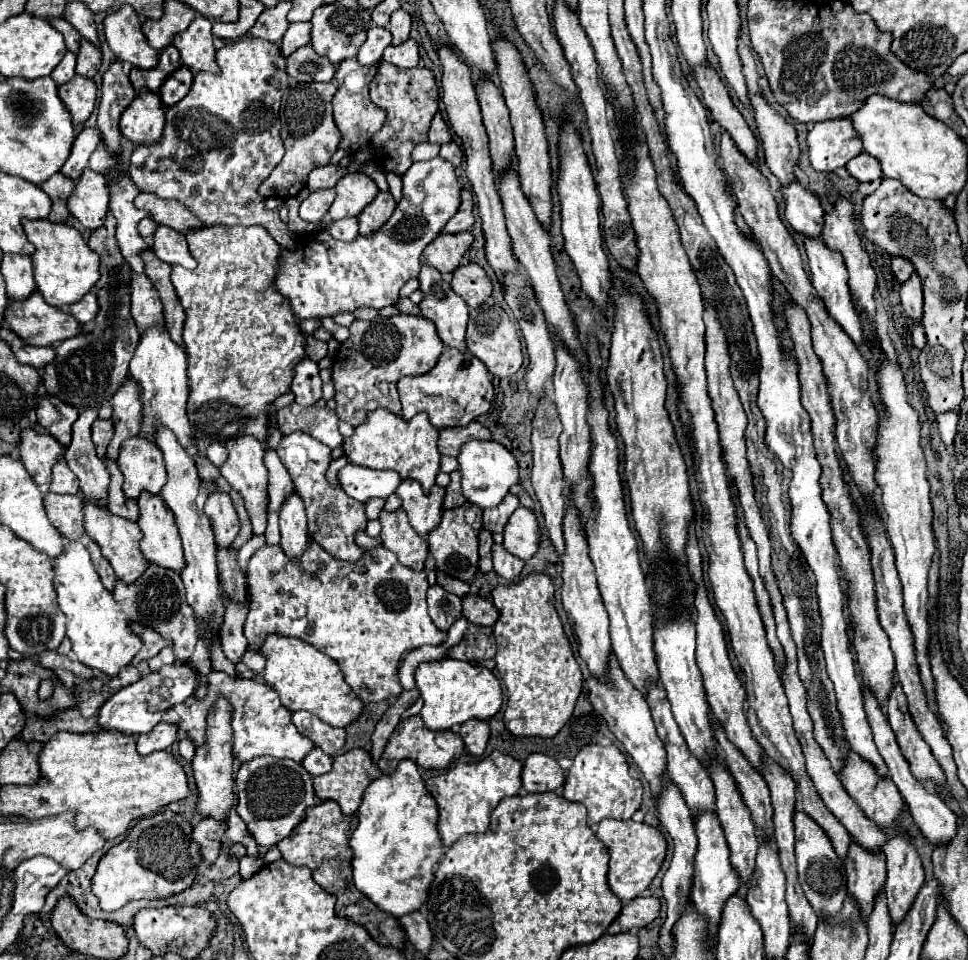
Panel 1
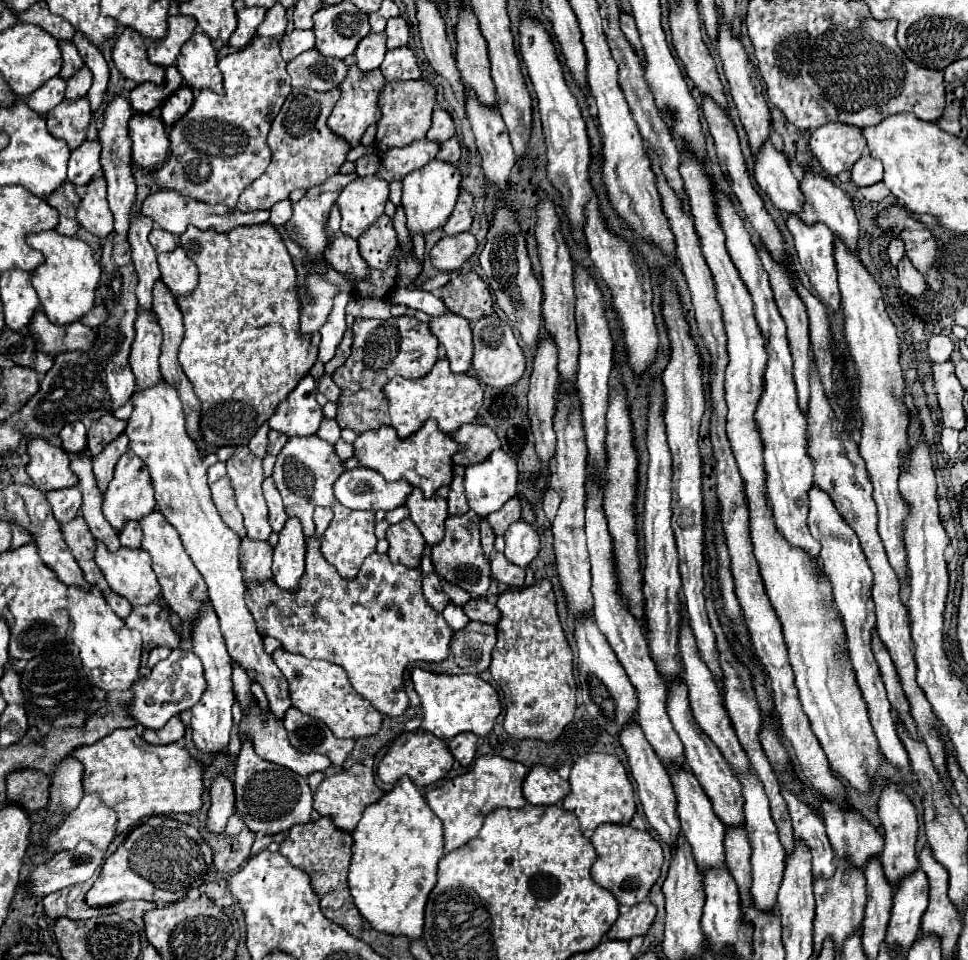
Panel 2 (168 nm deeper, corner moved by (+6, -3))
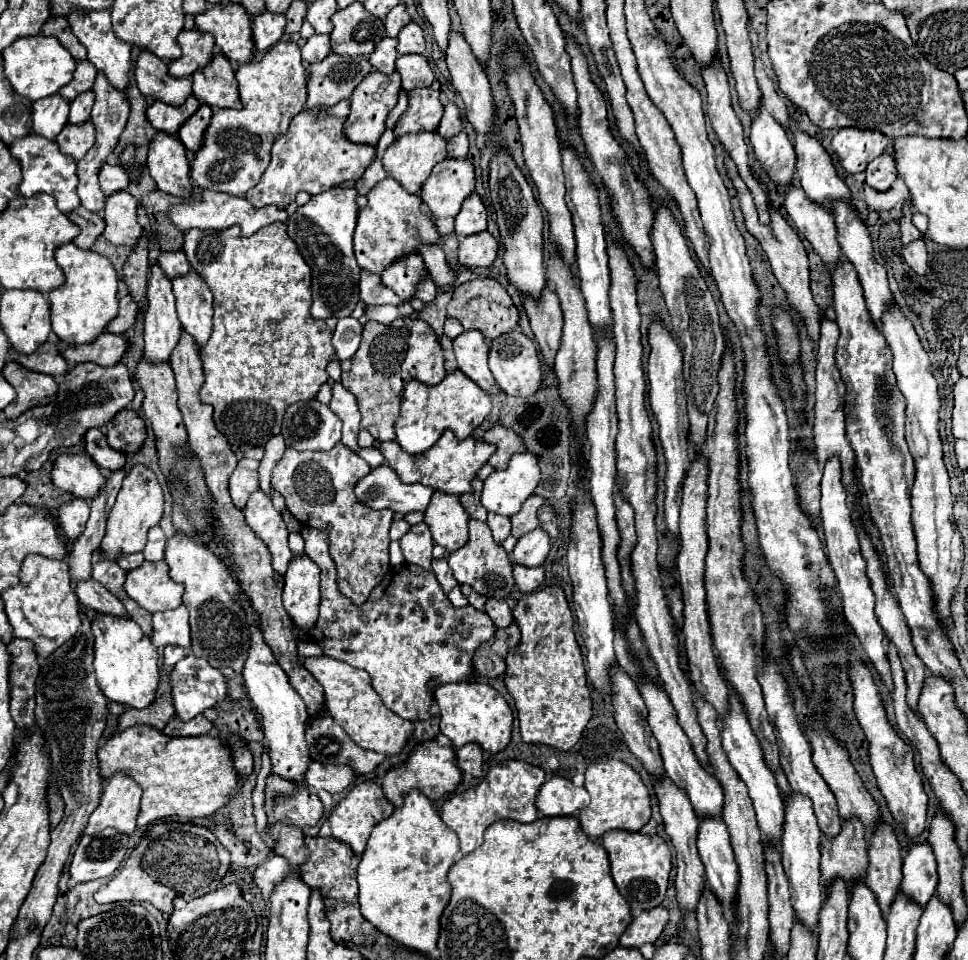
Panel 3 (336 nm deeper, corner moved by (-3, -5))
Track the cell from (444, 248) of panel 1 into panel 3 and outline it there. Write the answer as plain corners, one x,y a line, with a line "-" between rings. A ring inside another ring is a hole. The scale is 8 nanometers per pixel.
476,233
472,237
464,237
458,247
458,263
462,267
488,267
498,253
498,241
488,233

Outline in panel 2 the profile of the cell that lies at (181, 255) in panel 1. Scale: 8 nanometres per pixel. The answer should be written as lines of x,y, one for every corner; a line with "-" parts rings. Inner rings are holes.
175,249
171,253
157,255
159,269
161,269
161,281
171,291
175,299
187,297
195,291
199,271
195,263
185,255
183,249

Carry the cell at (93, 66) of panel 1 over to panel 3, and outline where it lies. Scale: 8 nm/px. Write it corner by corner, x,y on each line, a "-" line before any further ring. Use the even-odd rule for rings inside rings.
84,91
82,95
78,95
72,103
70,103
70,123
84,123
90,119
90,111
92,111
92,103
94,103
94,93
92,91

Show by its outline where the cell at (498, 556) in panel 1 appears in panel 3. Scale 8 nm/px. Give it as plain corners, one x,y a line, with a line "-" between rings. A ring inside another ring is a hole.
514,563
514,581
522,593
530,593
544,583
544,569
542,567
524,567

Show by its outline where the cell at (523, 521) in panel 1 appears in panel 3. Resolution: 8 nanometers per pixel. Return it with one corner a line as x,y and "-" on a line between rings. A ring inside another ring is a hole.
540,527
522,535
512,551
514,561
526,567
540,567
550,551
550,537

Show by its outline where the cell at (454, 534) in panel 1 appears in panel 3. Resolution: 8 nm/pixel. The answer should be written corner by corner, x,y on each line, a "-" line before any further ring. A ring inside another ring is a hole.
470,519
468,529
470,529
470,537
468,537
466,545
460,547
460,549
456,549
456,551
452,551
448,555
448,565
454,571
456,581
470,585
476,593
480,593
484,597
504,599
512,591
512,585
514,585
514,579
512,579
512,563
508,559
508,553
504,551
502,545
498,545
492,539
490,527
486,523

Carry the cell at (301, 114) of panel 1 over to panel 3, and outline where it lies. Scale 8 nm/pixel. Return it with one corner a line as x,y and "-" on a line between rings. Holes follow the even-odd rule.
342,99
340,103
326,107
312,107
302,109
290,123
288,131
280,135
272,147
272,163
260,183
252,187
244,197
254,207
288,207
296,193
306,191
310,195
322,193
340,185
344,181
356,181
364,173
364,169
372,163
376,155
376,147
356,145
344,139
344,121
350,113
350,99

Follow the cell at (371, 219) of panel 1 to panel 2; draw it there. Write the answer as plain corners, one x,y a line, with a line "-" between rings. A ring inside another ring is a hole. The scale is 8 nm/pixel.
383,215
375,225
371,225
361,237
359,237
359,251
361,257
367,261
369,267
383,269
387,261
391,261
391,253
397,249
397,233
393,229
393,223
387,215

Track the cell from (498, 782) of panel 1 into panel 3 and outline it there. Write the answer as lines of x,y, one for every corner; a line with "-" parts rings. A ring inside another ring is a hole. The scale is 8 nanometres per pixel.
508,759
504,763
490,767
488,775
478,785
446,799
442,805
440,817
452,831
456,831
460,839
462,855
472,853
476,847
482,845
482,835
494,821
500,821
500,819
514,819
520,823
536,821
538,811
536,811
534,799
542,783
544,783
544,771
540,767
528,765
524,761

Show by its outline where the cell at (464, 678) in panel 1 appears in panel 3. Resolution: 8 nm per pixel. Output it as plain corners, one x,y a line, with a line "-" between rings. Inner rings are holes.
448,683
434,691
434,699
440,707
440,731
456,745
478,743
490,753
502,751
510,743
512,733
512,709
508,701
492,689
488,683

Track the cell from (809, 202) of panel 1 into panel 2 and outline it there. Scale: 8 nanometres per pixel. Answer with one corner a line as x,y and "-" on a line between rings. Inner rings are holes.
767,139
761,149
753,155
753,175
761,191
773,201
777,209
785,215
801,213
803,209
803,193
799,189
799,181
793,177
785,153
777,151
775,145

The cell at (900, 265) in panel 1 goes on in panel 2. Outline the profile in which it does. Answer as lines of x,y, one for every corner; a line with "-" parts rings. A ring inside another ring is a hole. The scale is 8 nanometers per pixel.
893,237
893,239
891,239
887,253
889,253
889,259
891,259
891,263
893,263
893,265
897,265
897,263
903,259
903,255
905,255
905,249
903,249
903,247
905,247
905,245
903,245
897,237

